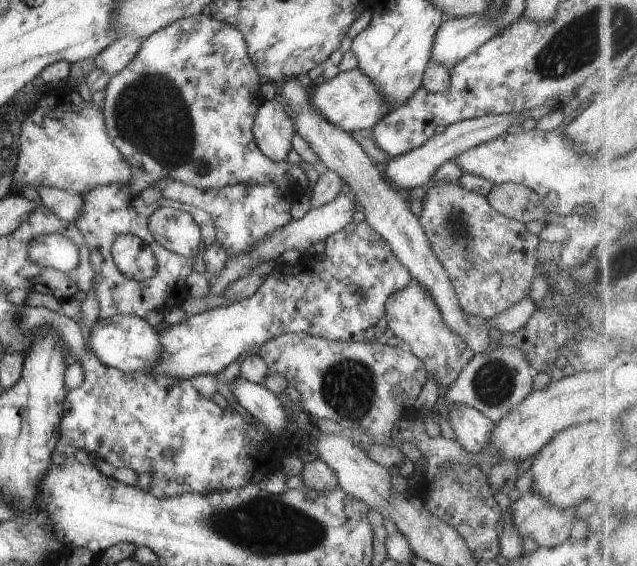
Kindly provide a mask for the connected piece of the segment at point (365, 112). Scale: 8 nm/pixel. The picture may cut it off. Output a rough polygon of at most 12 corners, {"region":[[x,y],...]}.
{"region":[[358,68],[310,86],[316,110],[347,133],[389,103]]}

